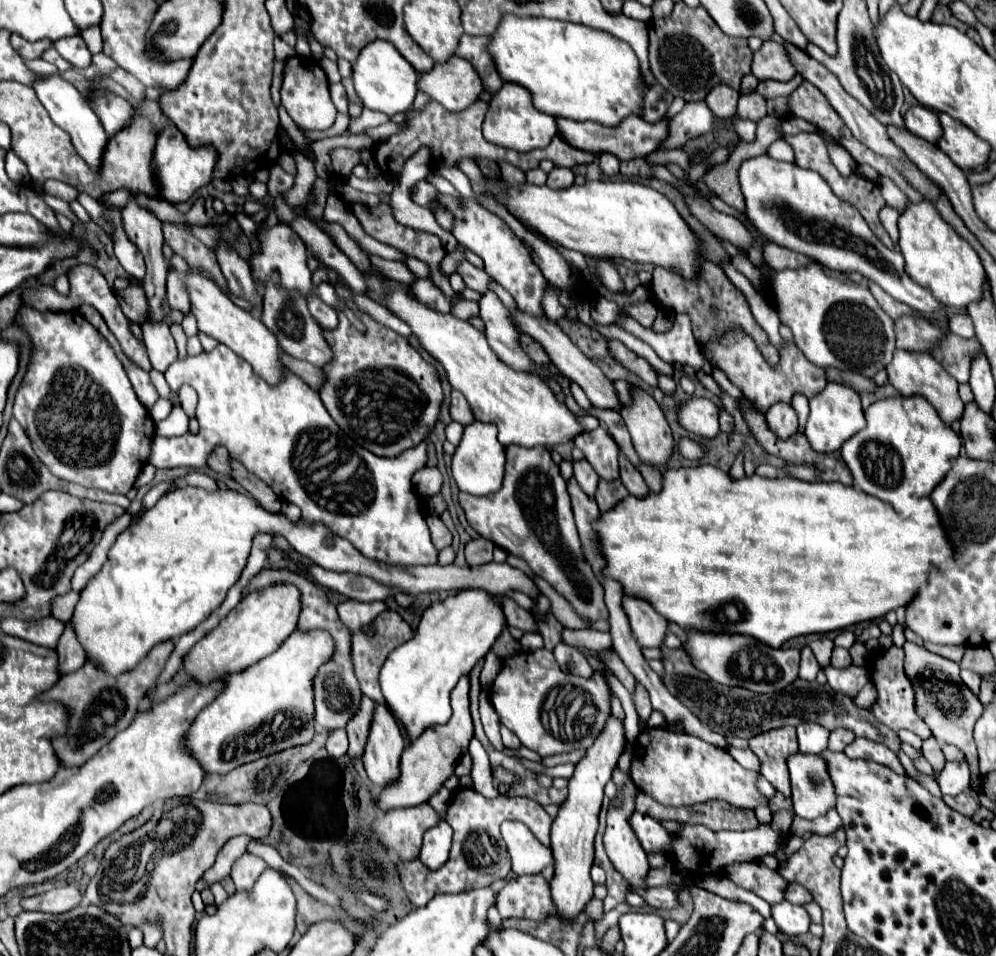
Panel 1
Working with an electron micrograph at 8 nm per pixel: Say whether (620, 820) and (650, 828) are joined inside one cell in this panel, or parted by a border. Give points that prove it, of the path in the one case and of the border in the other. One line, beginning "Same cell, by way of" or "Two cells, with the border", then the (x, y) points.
Two cells, with the border (635, 812), (630, 819), (630, 825), (636, 837), (640, 840), (644, 851), (647, 852)

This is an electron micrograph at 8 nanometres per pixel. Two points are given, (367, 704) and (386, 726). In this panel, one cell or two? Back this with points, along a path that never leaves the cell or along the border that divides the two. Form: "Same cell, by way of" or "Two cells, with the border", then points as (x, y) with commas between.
Two cells, with the border (362, 758), (368, 742), (369, 728), (372, 724), (373, 712), (375, 712), (377, 704)

